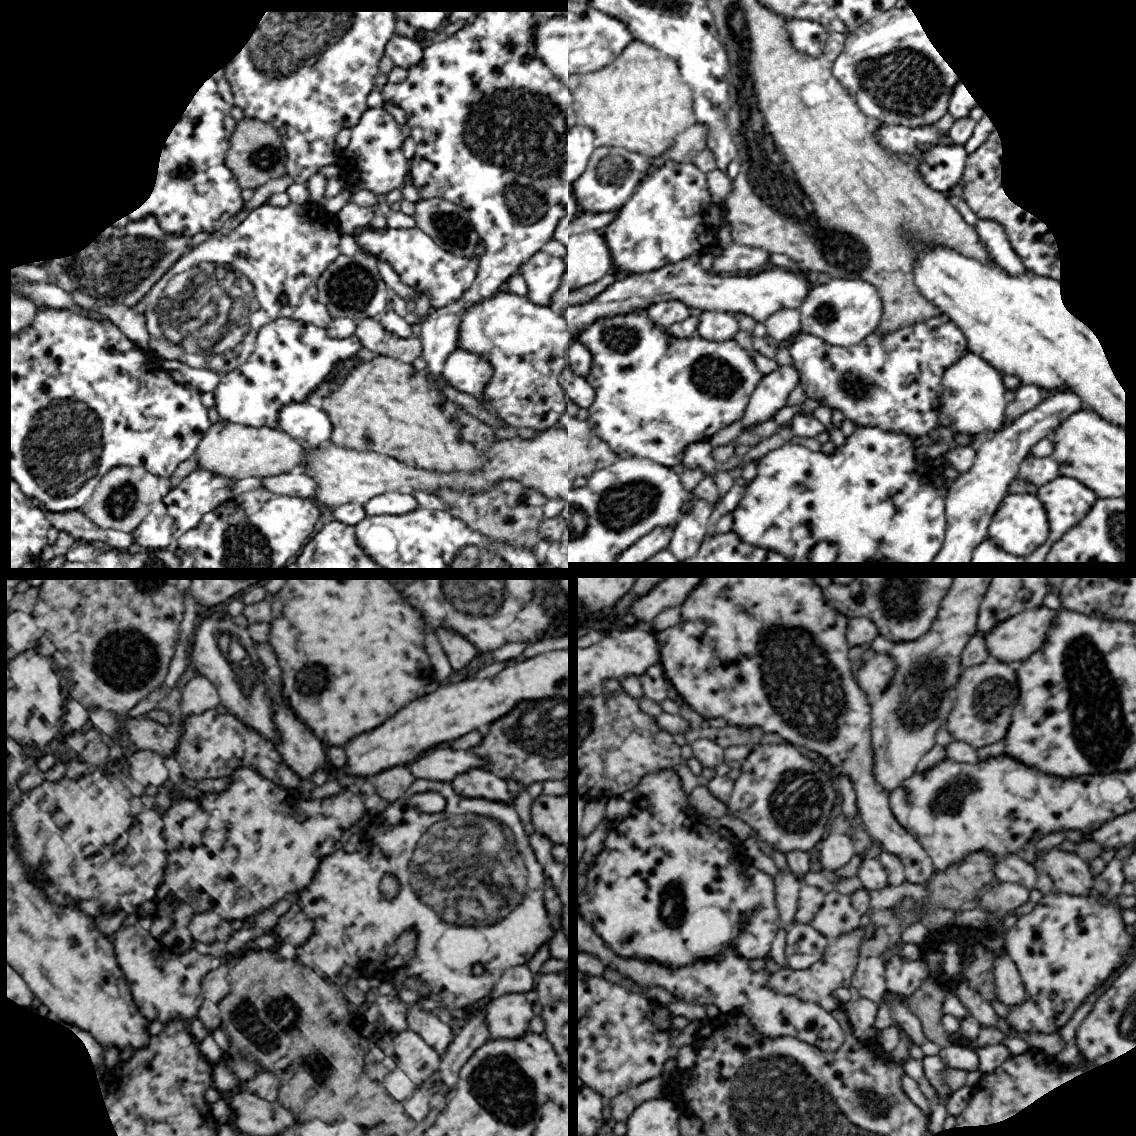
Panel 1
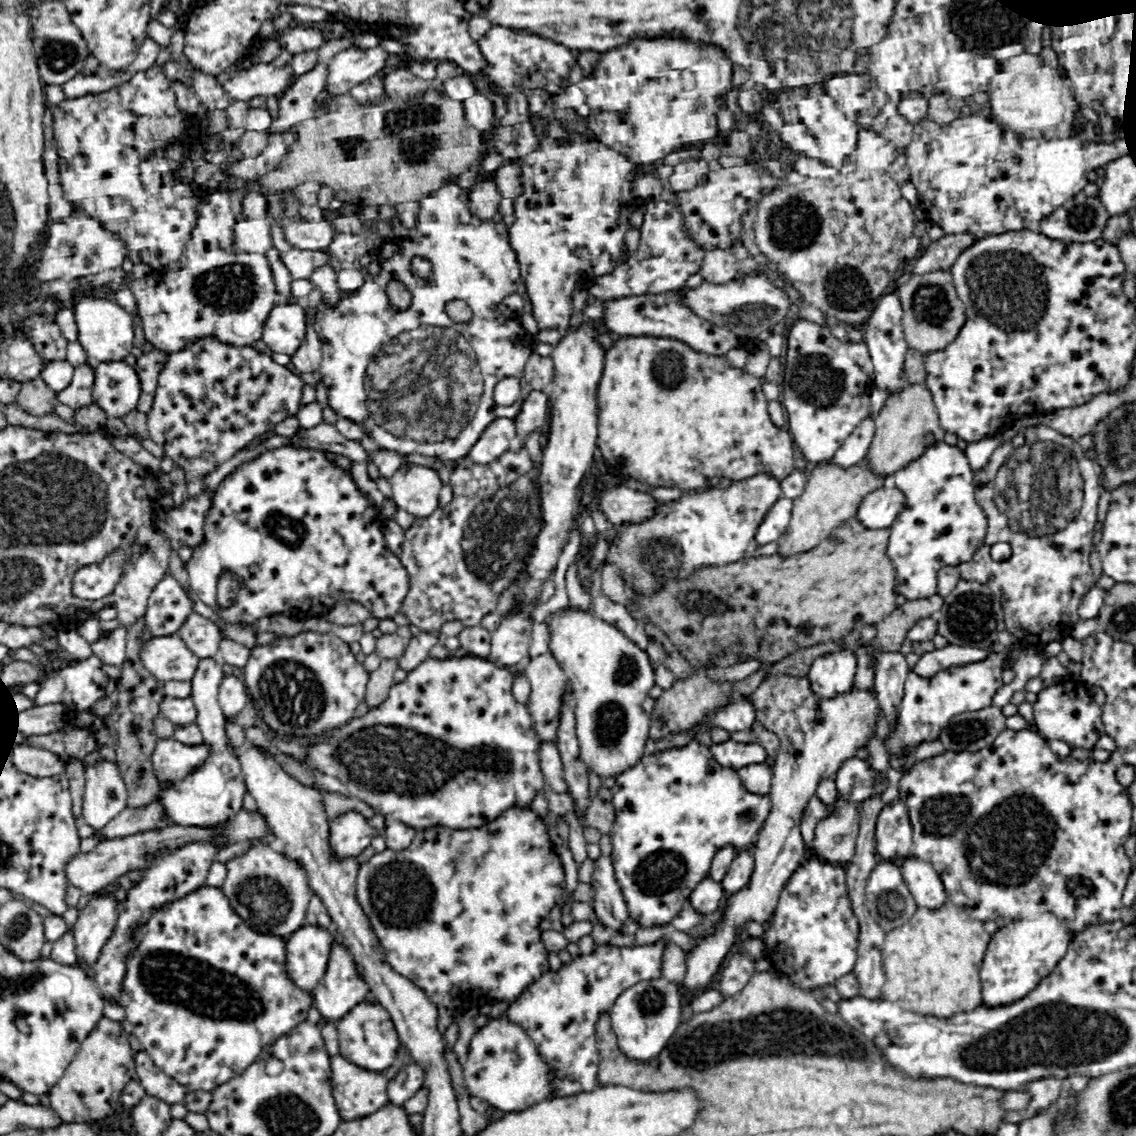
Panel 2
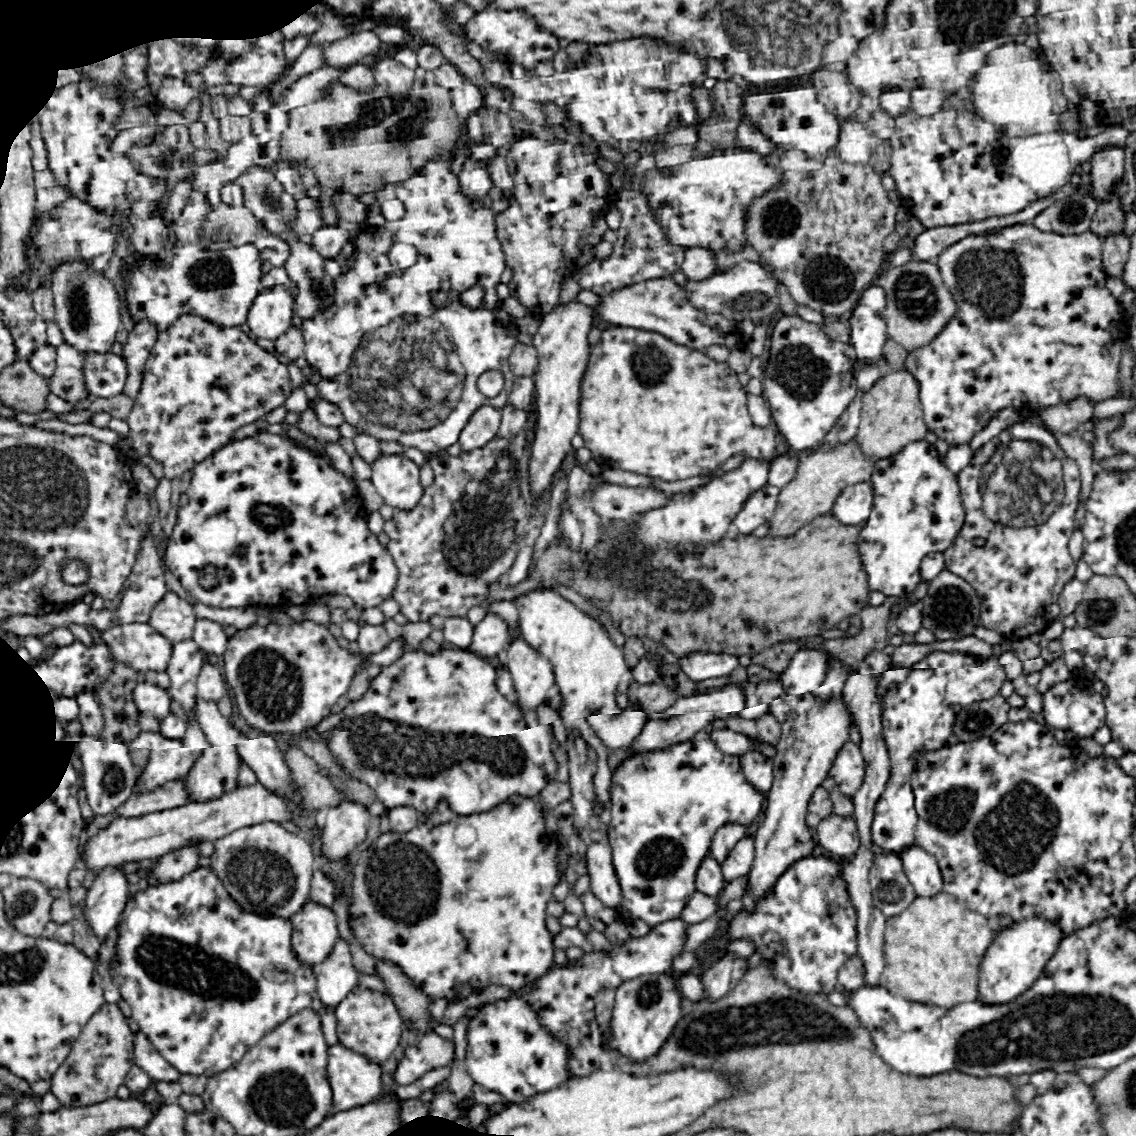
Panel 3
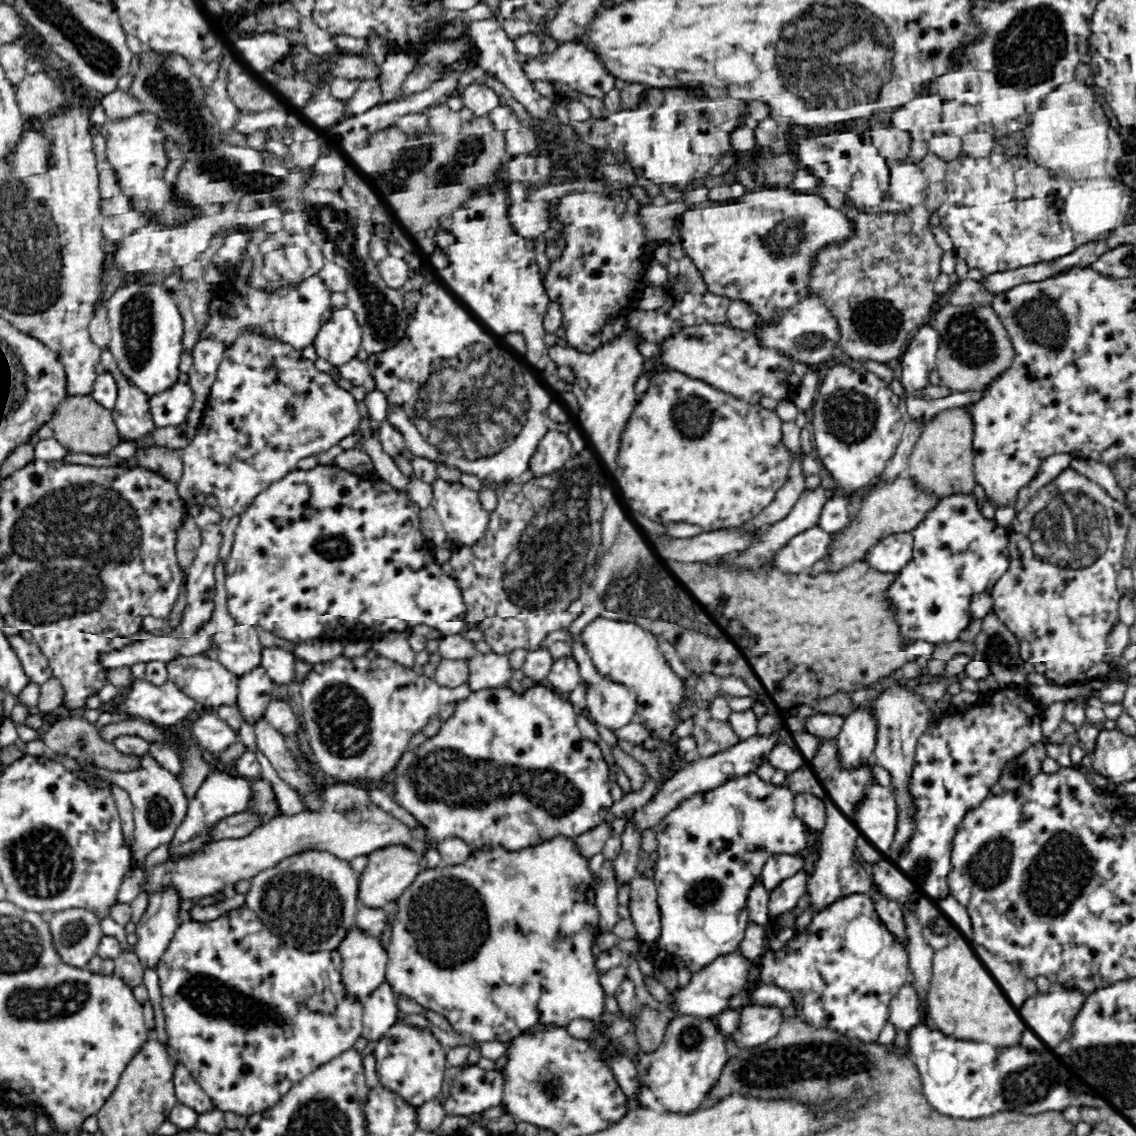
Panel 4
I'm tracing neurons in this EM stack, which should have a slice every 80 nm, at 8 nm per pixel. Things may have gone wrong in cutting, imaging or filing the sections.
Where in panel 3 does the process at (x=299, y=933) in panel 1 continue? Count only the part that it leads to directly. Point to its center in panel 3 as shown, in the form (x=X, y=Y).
(x=475, y=177)

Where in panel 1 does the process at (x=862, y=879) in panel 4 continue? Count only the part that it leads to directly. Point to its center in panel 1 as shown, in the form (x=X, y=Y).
(x=529, y=345)

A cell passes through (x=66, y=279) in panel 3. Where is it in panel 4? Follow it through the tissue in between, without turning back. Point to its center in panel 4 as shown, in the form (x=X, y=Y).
(x=146, y=336)

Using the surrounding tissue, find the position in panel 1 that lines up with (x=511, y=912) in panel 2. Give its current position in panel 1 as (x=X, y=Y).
(x=833, y=479)

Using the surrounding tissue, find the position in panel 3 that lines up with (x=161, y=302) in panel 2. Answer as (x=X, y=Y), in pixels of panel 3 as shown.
(x=143, y=289)

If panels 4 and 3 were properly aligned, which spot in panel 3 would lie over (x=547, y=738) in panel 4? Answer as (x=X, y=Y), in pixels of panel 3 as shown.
(x=473, y=705)

